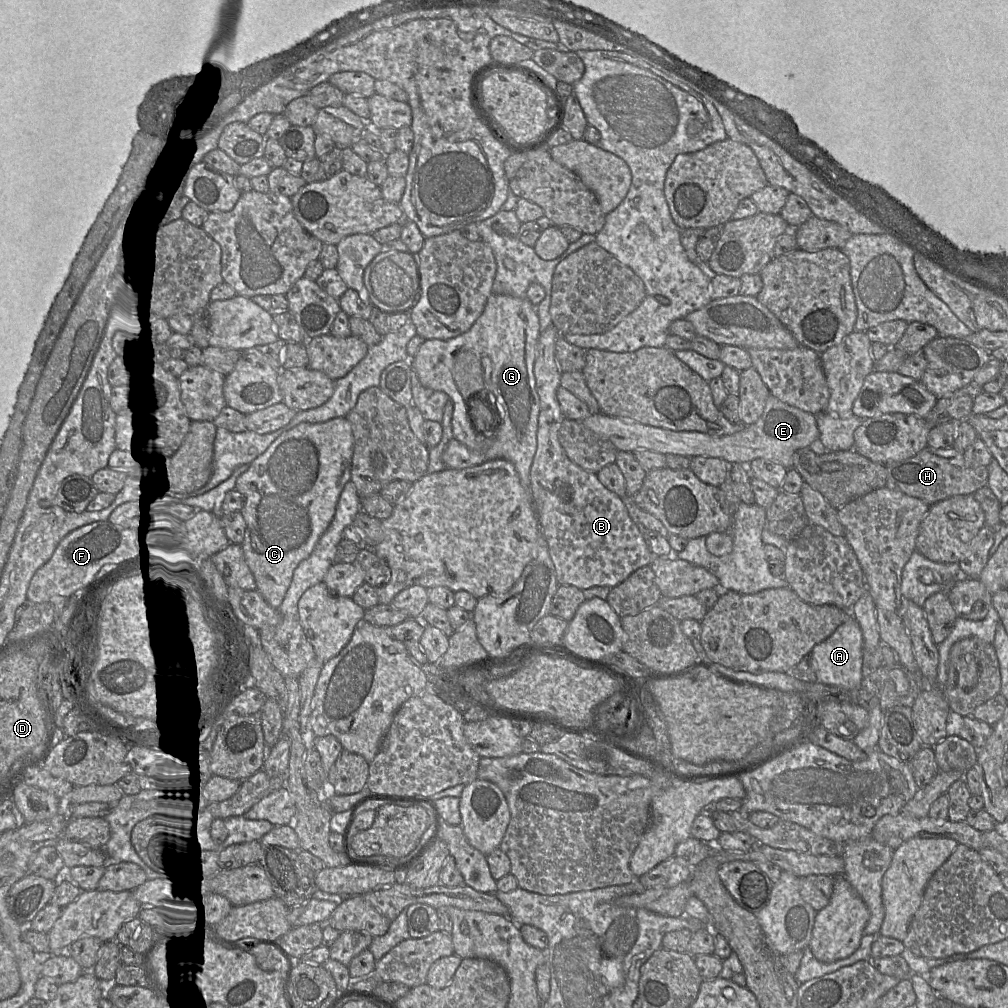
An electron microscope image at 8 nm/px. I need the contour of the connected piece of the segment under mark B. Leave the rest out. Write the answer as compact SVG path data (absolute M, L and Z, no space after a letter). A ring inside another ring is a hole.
M551 325L541 332L536 345L534 376L540 413L529 491L558 585L572 585L580 590L594 586L612 588L635 570L650 565L654 555L622 499L607 489L595 473L573 463L559 442L558 432L565 419L556 397L562 373L555 359L555 343L559 336Z

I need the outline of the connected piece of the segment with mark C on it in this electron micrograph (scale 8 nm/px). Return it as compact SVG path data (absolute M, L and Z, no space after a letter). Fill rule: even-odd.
M346 417L319 423L302 422L276 438L235 482L235 489L244 496L241 512L246 530L241 547L254 575L256 590L274 609L281 606L294 570L310 556L333 520L340 494L351 478L353 447L351 423Z

